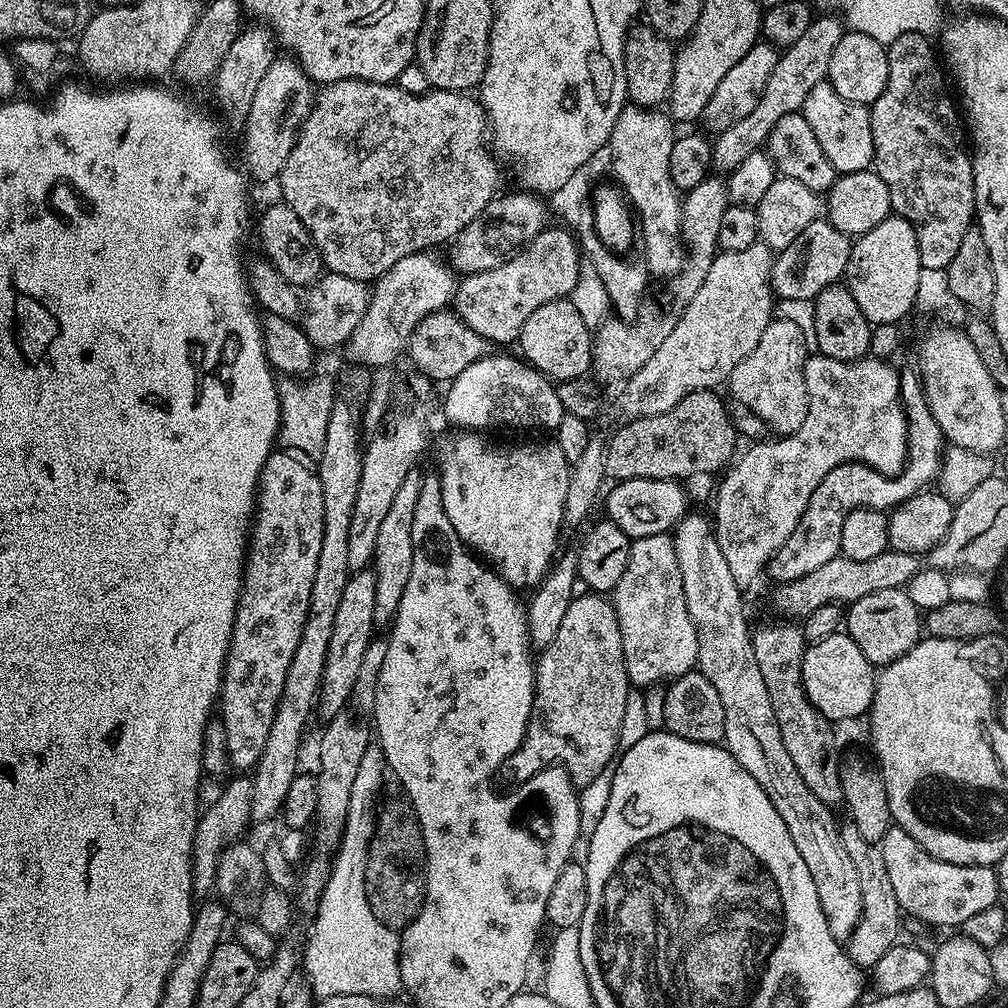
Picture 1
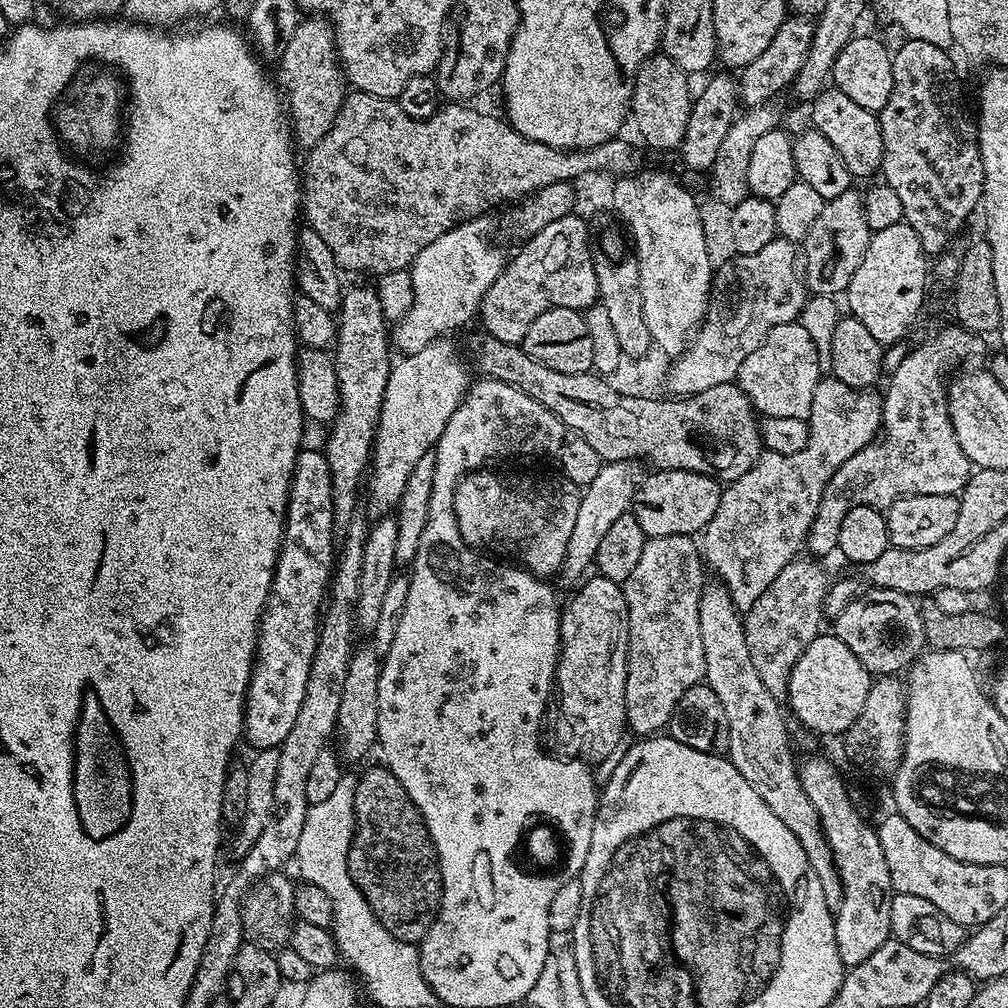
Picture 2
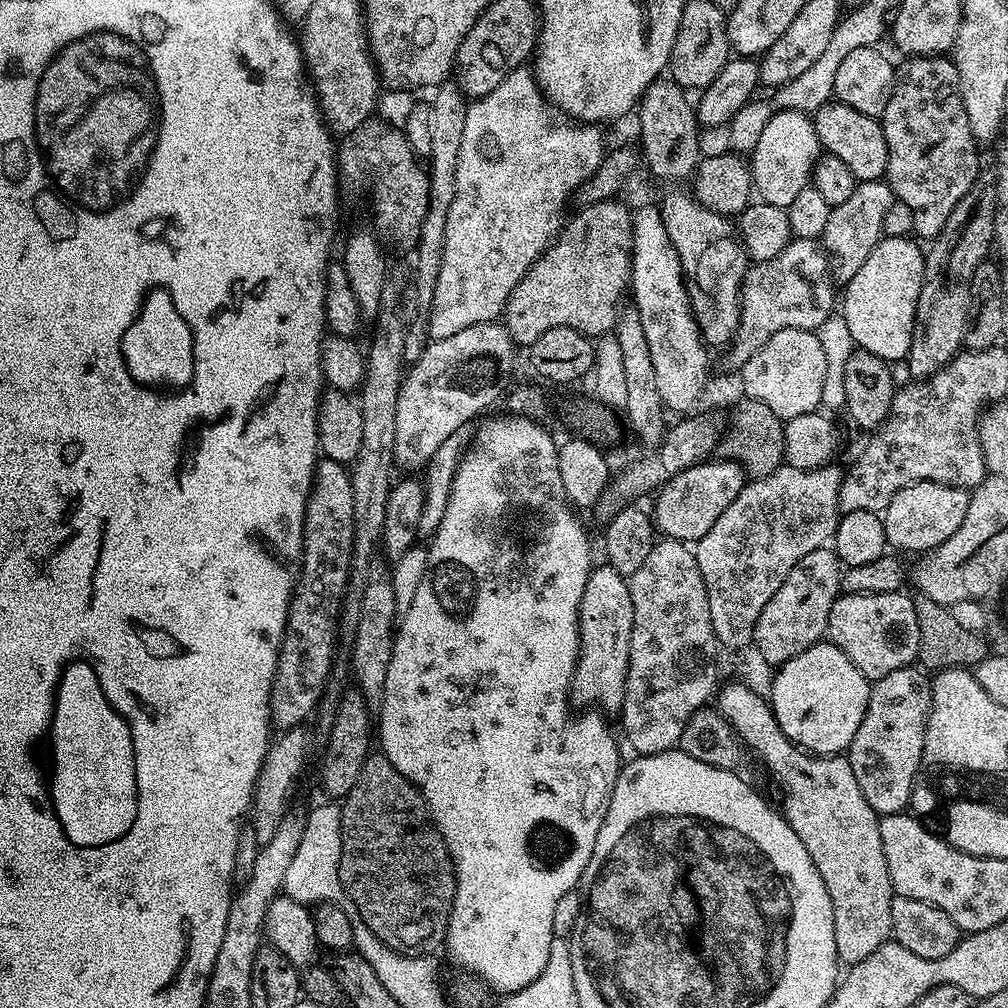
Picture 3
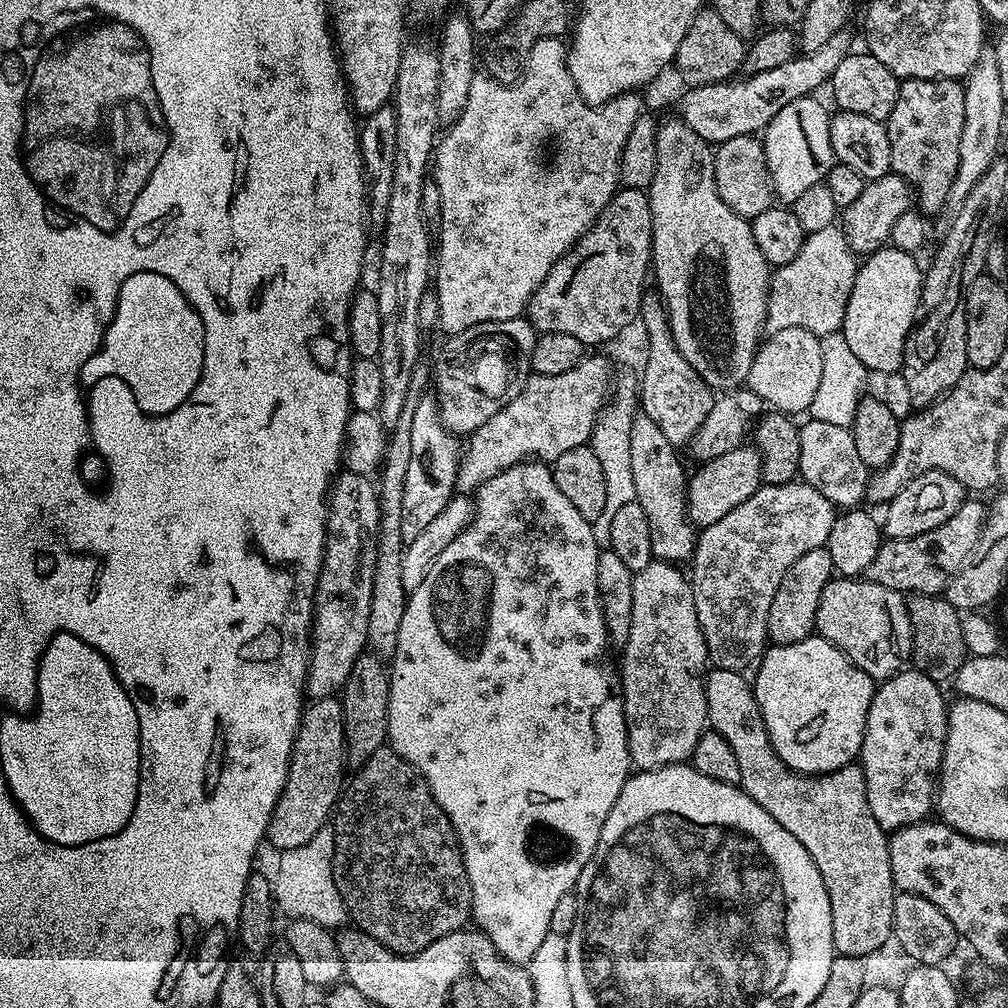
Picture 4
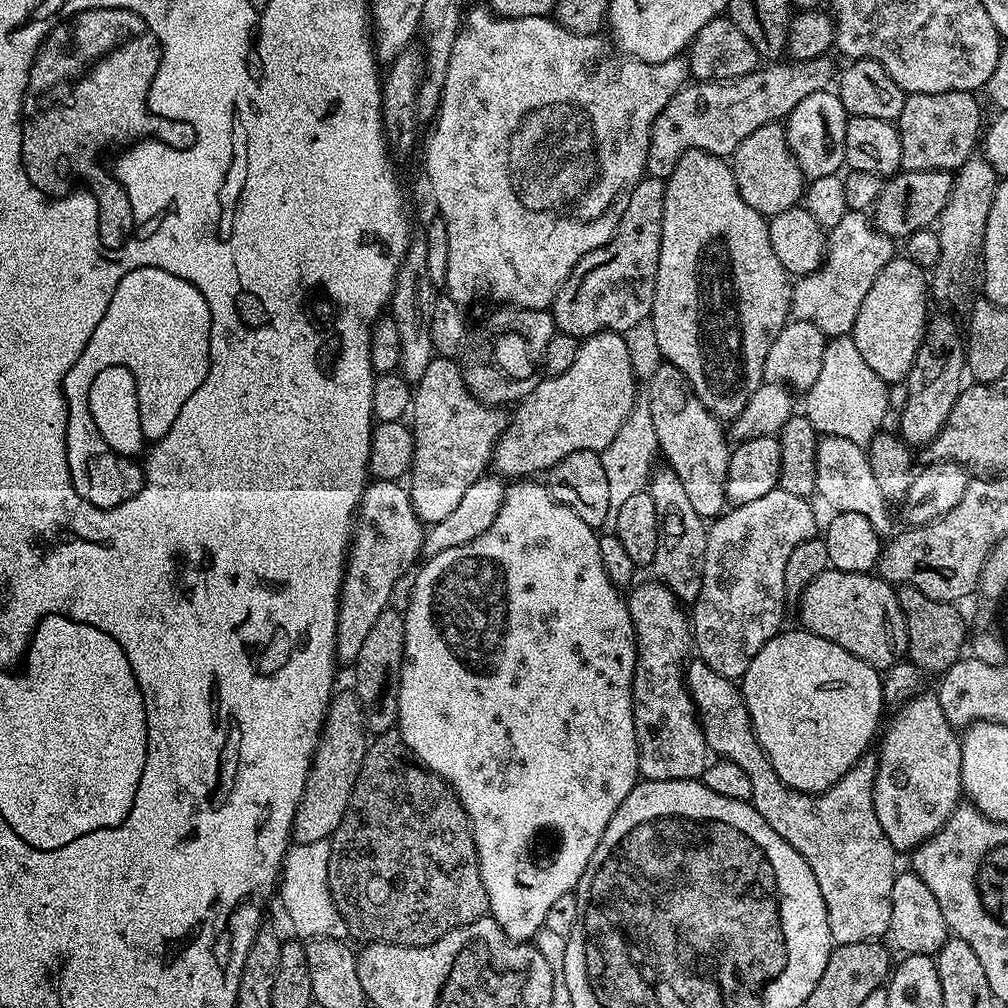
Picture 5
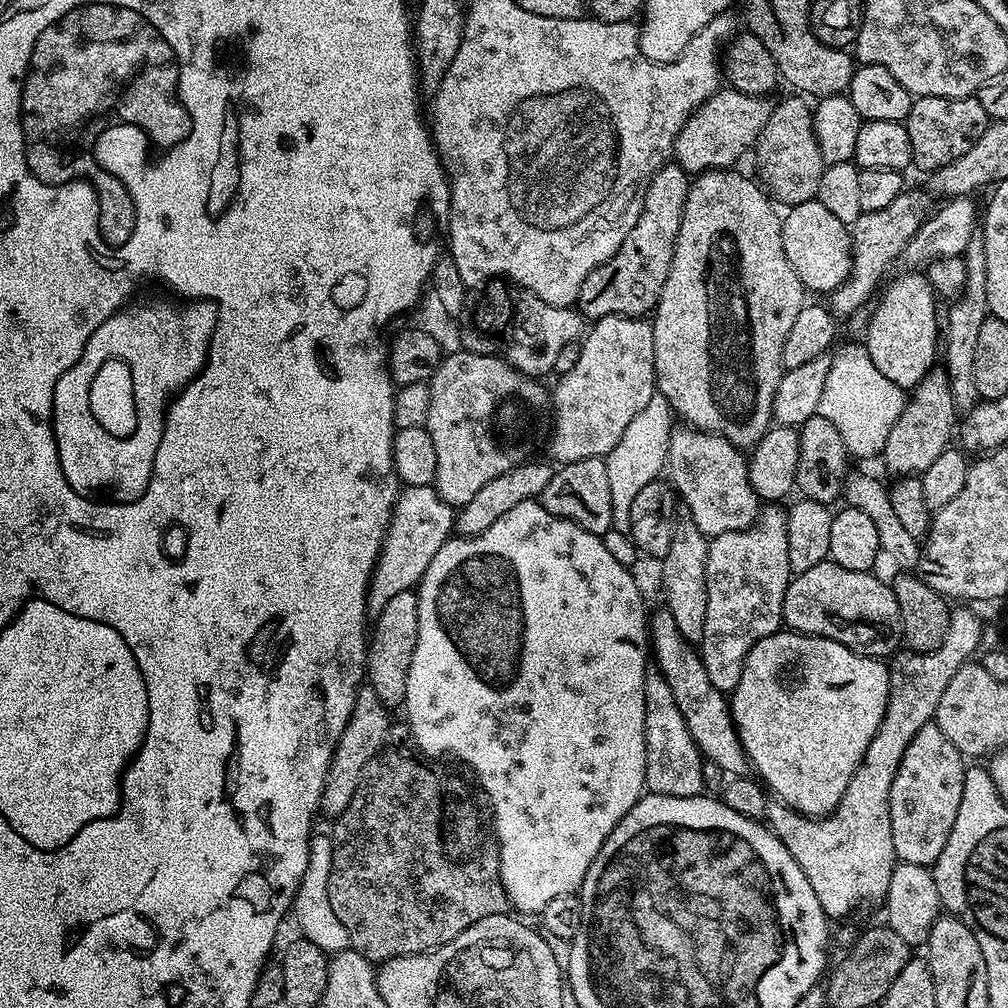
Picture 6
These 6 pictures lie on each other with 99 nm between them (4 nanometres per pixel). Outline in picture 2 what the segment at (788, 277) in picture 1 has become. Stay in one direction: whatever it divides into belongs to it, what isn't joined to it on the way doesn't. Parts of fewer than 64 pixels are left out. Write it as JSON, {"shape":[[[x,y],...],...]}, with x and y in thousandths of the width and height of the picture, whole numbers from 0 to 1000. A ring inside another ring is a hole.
{"shape":[[[842,188],[831,192],[831,196],[817,199],[812,216],[808,216],[808,224],[804,224],[796,239],[796,266],[800,274],[802,269],[805,293],[829,296],[832,290],[840,291],[843,276],[847,276],[855,252],[859,252],[865,231],[859,220],[857,195],[852,189]]]}

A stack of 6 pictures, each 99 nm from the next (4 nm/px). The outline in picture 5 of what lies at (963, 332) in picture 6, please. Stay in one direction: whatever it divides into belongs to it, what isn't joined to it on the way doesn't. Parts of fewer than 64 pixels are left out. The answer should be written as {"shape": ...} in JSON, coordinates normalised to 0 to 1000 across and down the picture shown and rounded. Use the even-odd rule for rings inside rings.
{"shape":[[[965,153],[947,172],[944,191],[935,208],[928,227],[931,232],[933,258],[923,270],[923,294],[941,311],[954,312],[961,309],[966,297],[964,285],[970,282],[970,267],[976,252],[978,212],[986,200],[986,188],[990,176],[986,165],[974,153]],[[941,306],[941,307],[940,307]]]}

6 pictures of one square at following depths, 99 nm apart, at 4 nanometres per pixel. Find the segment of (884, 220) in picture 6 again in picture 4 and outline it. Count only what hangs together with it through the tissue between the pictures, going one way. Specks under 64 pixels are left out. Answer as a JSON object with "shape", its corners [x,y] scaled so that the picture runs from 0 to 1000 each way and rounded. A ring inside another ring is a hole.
{"shape":[[[824,222],[819,228],[801,231],[791,255],[765,271],[758,329],[765,331],[791,325],[814,334],[834,328],[850,267],[851,254],[841,243],[836,225]]]}

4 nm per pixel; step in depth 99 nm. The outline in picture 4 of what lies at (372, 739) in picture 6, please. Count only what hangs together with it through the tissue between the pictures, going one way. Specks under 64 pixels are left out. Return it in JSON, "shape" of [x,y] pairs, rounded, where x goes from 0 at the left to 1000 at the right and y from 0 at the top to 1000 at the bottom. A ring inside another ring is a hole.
{"shape":[[[324,690],[318,694],[310,694],[298,707],[298,719],[294,725],[294,734],[290,738],[290,751],[286,757],[286,775],[272,800],[272,808],[266,816],[265,836],[278,841],[279,846],[304,839],[312,827],[315,827],[326,816],[334,794],[339,789],[342,777],[343,747],[341,745],[341,699],[333,690]]]}

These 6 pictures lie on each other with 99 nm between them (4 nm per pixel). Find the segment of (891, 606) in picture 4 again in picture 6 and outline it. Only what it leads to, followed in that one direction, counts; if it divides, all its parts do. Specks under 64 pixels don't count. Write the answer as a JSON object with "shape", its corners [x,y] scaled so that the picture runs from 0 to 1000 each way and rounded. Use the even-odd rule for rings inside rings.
{"shape":[[[824,554],[812,558],[812,562],[804,562],[804,565],[789,568],[782,576],[778,590],[777,618],[787,627],[826,635],[856,651],[881,653],[895,639],[891,596],[885,588],[884,578],[877,576],[876,579],[865,567],[839,565],[839,562],[831,562]]]}

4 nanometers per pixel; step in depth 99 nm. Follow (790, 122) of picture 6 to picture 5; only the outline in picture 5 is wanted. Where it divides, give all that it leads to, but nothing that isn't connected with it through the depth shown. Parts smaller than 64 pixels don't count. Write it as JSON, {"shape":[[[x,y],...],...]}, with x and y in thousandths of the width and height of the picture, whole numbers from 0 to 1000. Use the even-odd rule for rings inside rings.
{"shape":[[[777,122],[758,124],[746,133],[741,134],[740,137],[736,138],[735,143],[727,149],[724,162],[728,173],[728,181],[732,181],[732,190],[736,192],[736,196],[740,196],[742,204],[748,204],[748,208],[755,210],[758,215],[771,214],[776,212],[776,208],[784,208],[795,201],[800,189],[800,176],[796,173],[796,169],[784,149],[782,133]]]}

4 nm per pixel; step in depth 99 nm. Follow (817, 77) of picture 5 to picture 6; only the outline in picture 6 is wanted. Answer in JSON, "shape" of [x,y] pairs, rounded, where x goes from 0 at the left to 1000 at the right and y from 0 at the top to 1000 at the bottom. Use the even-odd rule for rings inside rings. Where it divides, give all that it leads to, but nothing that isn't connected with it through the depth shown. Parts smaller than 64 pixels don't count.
{"shape":[[[716,87],[693,106],[671,134],[670,162],[684,174],[727,166],[734,155],[743,152],[763,119],[768,106],[763,96],[736,93],[727,87]]]}

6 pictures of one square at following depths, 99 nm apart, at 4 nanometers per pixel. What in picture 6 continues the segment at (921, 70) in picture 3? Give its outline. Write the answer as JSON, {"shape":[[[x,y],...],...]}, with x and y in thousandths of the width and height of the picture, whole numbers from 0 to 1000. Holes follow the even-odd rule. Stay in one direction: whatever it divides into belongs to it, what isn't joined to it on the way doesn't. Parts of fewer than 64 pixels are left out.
{"shape":[[[967,94],[954,97],[931,97],[930,95],[911,95],[906,98],[899,126],[903,133],[905,163],[913,166],[918,173],[924,173],[954,157],[970,137],[980,128],[982,120],[974,101]]]}

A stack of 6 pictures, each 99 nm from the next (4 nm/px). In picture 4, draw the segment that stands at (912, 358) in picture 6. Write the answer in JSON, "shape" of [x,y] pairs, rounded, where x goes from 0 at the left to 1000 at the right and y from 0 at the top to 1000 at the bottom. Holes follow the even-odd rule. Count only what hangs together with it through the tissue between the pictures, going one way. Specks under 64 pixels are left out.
{"shape":[[[884,244],[872,246],[870,250],[858,253],[849,269],[847,284],[843,290],[843,300],[839,300],[839,315],[836,331],[843,348],[855,359],[862,370],[894,368],[897,359],[897,344],[901,333],[914,309],[913,291],[917,288],[917,270],[910,255],[904,250],[896,250]]]}

